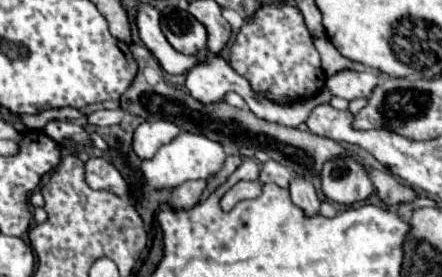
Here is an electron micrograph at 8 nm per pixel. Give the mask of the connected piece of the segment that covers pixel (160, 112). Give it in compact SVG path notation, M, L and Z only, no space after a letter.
M130 45L136 63L138 63L138 75L132 83L132 87L120 97L120 107L132 115L138 115L142 119L166 119L176 123L182 131L190 133L200 133L206 135L218 143L222 143L228 151L234 151L236 147L254 147L266 151L274 161L286 165L290 171L304 175L304 177L314 177L322 171L324 161L330 161L334 157L344 155L344 149L326 137L318 137L310 131L300 131L300 129L290 129L282 127L278 123L270 123L264 119L258 119L250 109L238 109L232 107L224 101L220 103L200 103L198 99L192 99L188 91L184 89L174 89L168 85L158 69L156 57L144 47L144 45Z

